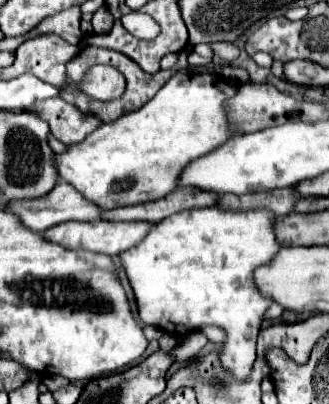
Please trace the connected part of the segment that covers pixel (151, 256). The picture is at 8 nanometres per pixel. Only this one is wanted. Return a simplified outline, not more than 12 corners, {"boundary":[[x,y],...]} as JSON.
{"boundary":[[265,208],[185,210],[121,254],[139,318],[221,328],[245,382],[283,248]]}

